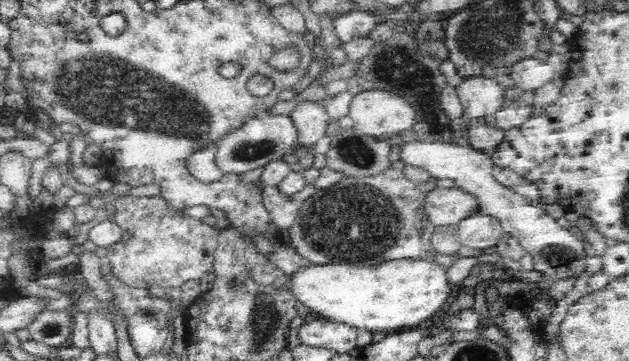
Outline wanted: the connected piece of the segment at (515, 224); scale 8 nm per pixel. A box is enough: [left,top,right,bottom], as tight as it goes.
[400,140,588,279]

